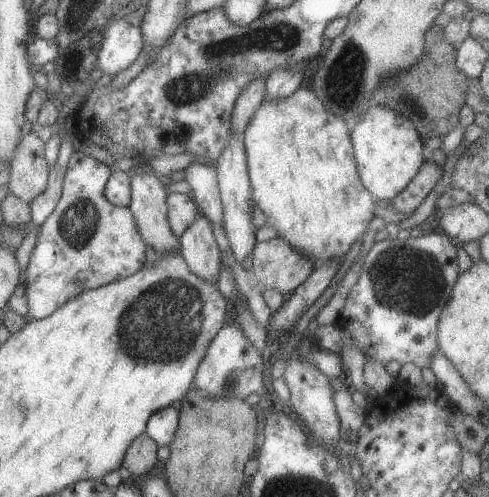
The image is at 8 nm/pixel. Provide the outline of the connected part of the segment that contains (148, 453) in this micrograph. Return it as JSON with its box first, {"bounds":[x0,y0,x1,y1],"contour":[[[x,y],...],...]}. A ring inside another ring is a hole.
{"bounds":[122,433,158,477],"contour":[[[145,433],[136,436],[125,449],[122,460],[123,470],[133,477],[145,475],[157,462],[158,444]]]}

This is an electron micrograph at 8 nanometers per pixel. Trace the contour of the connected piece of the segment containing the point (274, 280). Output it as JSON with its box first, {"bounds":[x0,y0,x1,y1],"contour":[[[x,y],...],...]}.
{"bounds":[251,237,313,292],"contour":[[[277,237],[256,242],[251,256],[252,273],[265,289],[293,292],[313,270],[308,257],[301,256]]]}

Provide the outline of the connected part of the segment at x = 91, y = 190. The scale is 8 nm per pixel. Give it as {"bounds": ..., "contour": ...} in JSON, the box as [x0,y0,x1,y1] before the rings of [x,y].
{"bounds":[22,151,145,318],"contour":[[[73,151],[69,155],[59,200],[51,214],[39,226],[36,243],[22,274],[24,294],[33,318],[51,316],[66,301],[85,289],[94,289],[114,280],[124,279],[144,266],[145,243],[137,232],[131,211],[128,207],[114,207],[104,197],[104,186],[112,171],[105,164],[79,151]]]}

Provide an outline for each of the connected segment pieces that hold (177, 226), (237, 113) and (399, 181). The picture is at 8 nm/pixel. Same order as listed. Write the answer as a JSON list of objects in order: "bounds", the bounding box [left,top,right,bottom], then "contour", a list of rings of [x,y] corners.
[{"bounds":[166,193,198,237],"contour":[[[183,193],[166,195],[166,217],[173,234],[178,237],[188,229],[198,215],[195,202]]]},{"bounds":[229,77,266,134],"contour":[[[260,77],[247,83],[235,99],[229,118],[230,128],[235,134],[244,132],[249,120],[251,120],[255,111],[264,100],[264,96],[266,95],[264,93],[264,80],[265,77]]]},{"bounds":[350,104,423,203],"contour":[[[372,104],[350,132],[350,141],[361,184],[378,203],[388,203],[417,174],[423,159],[423,141],[414,124],[390,108]]]}]

